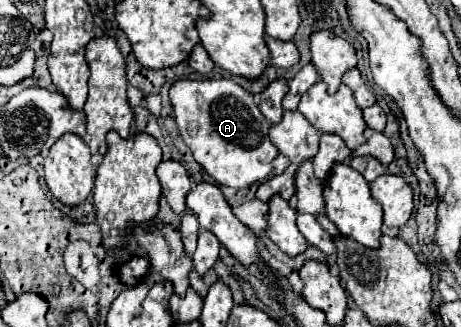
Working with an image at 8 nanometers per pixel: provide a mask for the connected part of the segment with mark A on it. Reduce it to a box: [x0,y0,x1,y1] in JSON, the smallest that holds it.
[170,80,278,188]

